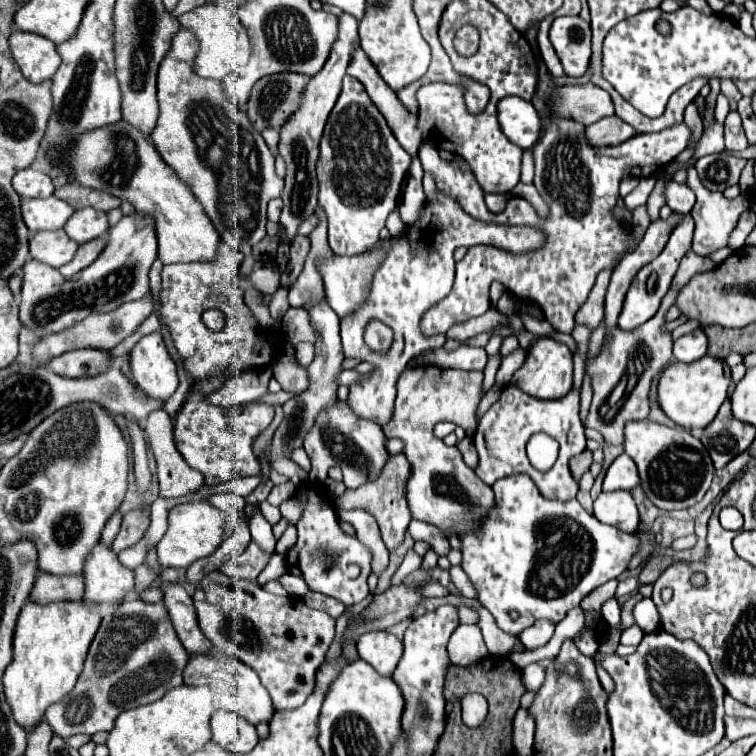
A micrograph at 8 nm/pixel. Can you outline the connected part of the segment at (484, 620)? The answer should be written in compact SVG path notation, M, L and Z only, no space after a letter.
M478 607L476 611L480 615L478 625L482 629L482 635L484 635L484 641L488 645L488 651L492 655L506 655L506 653L510 653L512 647L514 647L514 643L518 643L518 639L514 639L514 635L510 635L510 633L504 633L496 625L494 617L490 615L490 611L486 607Z

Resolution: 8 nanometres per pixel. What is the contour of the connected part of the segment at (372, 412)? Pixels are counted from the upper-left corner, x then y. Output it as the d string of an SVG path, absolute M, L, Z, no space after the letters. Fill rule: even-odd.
M436 191L432 201L428 201L424 205L420 223L416 227L408 227L408 231L402 234L399 240L388 251L388 257L382 263L382 267L376 271L366 305L360 307L352 317L346 317L340 323L344 355L360 357L364 361L376 363L372 379L354 383L350 387L350 395L348 395L346 403L358 417L374 421L380 427L392 417L396 381L398 381L400 373L406 369L406 363L418 355L424 355L426 351L440 349L446 341L444 335L434 335L434 337L422 335L420 319L434 303L442 301L454 285L456 264L453 258L454 249L460 245L484 243L484 245L496 245L496 247L502 247L502 249L508 249L514 253L522 253L522 251L532 251L538 245L542 245L544 235L532 227L502 227L502 225L494 225L494 223L476 221L470 215L466 215L460 209L460 205L456 205L454 199ZM372 319L382 321L384 325L388 325L394 331L394 343L386 353L376 353L364 345L364 327Z

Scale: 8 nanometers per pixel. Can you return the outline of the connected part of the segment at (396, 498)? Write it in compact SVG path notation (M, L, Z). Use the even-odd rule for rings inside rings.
M392 455L388 459L382 475L374 483L368 483L364 487L352 489L352 491L348 489L344 495L334 499L334 505L338 509L366 509L370 515L374 515L374 519L378 521L380 533L382 533L382 541L388 547L388 551L392 551L402 545L406 527L412 519L408 501L406 501L406 483L408 483L410 473L412 473L412 467L408 465L408 459L404 459L404 455Z

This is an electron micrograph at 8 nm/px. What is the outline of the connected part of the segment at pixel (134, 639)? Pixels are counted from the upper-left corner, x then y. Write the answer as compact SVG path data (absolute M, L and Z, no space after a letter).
M126 599L112 615L106 615L102 619L102 625L90 645L90 651L88 651L88 657L84 663L84 671L78 677L76 687L62 701L52 703L46 709L44 717L50 723L52 731L64 739L70 735L78 735L78 733L86 733L86 735L94 735L98 731L108 733L114 727L114 721L122 711L158 701L166 695L166 691L180 687L184 683L182 673L184 673L188 659L190 659L190 655L186 653L186 649L182 647L182 643L174 631L174 625L168 617L168 609L166 609L164 601L144 603L142 599Z

